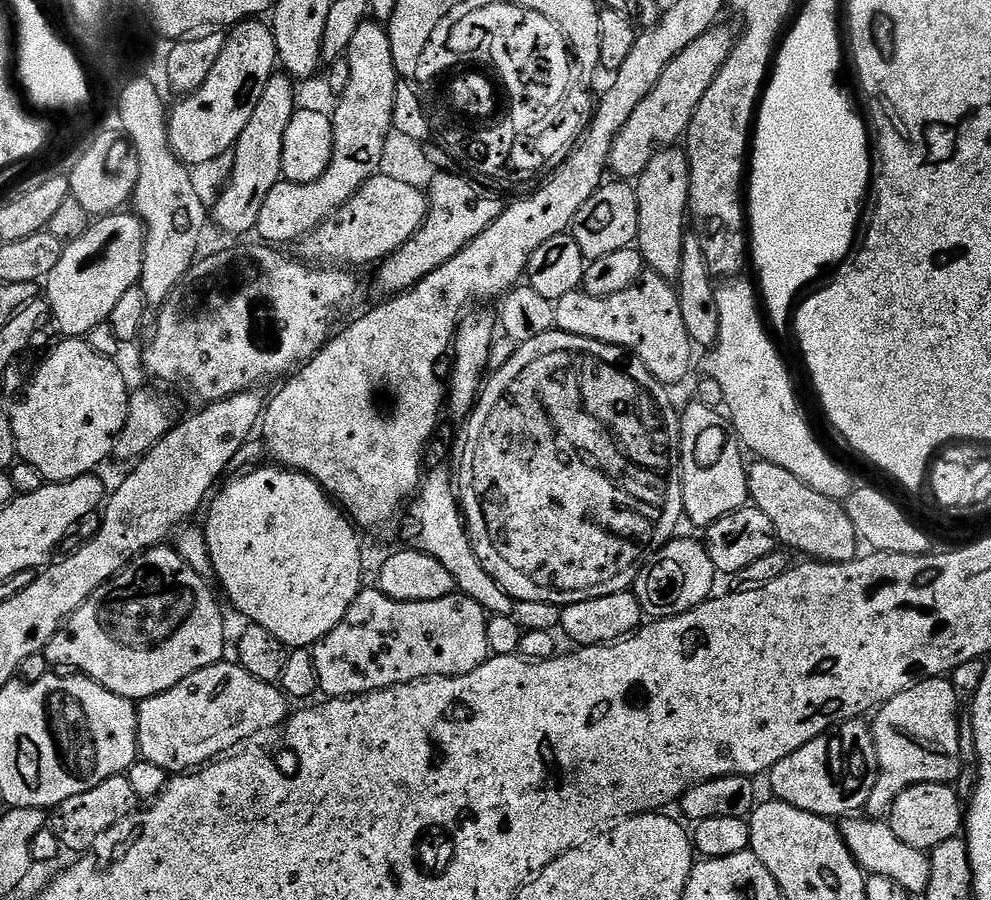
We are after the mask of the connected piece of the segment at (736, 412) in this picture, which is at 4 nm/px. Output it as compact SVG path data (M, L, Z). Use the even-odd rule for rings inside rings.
M725 279L716 289L720 317L718 338L710 352L710 376L722 386L723 407L728 408L732 428L737 438L753 452L753 457L782 466L782 470L790 470L794 478L823 492L826 498L847 501L848 495L854 491L852 476L842 465L835 464L831 454L812 437L812 428L800 413L796 388L792 385L785 357L776 360L776 352L772 352L768 340L764 340L764 332L760 332L760 324L756 324L752 294L748 292L748 284L730 279Z

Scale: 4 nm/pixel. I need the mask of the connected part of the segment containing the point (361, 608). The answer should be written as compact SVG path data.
M365 588L358 594L358 598L354 598L354 602L350 606L350 610L346 610L346 618L342 618L342 622L338 622L338 626L334 626L334 630L330 630L330 634L326 634L312 648L312 657L314 658L314 666L318 674L318 682L320 683L319 691L325 692L328 698L343 698L345 696L367 696L370 692L377 692L380 688L393 688L399 684L409 684L415 680L425 680L431 676L461 676L462 674L470 674L470 670L478 670L478 666L482 666L490 658L488 643L486 642L486 626L488 625L489 613L484 611L482 606L478 606L478 602L474 602L474 598L463 594L453 594L446 598L438 598L430 602L406 602L405 600L395 600L390 598L386 593L377 588Z

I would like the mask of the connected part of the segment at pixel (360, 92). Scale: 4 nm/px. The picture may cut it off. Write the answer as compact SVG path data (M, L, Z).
M365 22L358 26L358 30L354 30L354 38L350 38L350 46L348 47L346 53L346 59L348 65L350 66L350 82L346 82L346 90L339 93L338 100L340 100L340 105L337 106L336 112L331 113L332 117L332 129L334 130L334 150L332 151L332 161L330 166L326 170L326 174L322 174L322 178L318 178L314 182L309 184L295 184L289 180L284 180L283 182L276 184L274 190L270 190L270 194L266 194L266 202L262 202L262 211L258 214L258 222L256 223L254 232L261 241L267 242L272 246L284 246L280 244L288 244L293 240L293 242L299 242L312 232L319 224L324 221L330 214L334 214L338 209L346 203L350 197L352 197L355 192L364 185L370 177L377 175L380 172L380 163L383 158L384 144L387 142L390 133L393 131L392 127L392 115L394 114L394 90L396 89L397 74L396 67L394 66L394 58L390 54L390 38L388 37L387 27L380 22Z

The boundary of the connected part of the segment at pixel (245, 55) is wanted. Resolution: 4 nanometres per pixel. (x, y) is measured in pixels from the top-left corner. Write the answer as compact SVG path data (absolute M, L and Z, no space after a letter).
M263 19L242 20L227 33L222 54L197 92L185 95L168 118L170 146L179 160L189 166L208 164L220 155L231 153L236 139L246 130L266 82L278 68L276 43L271 27Z

